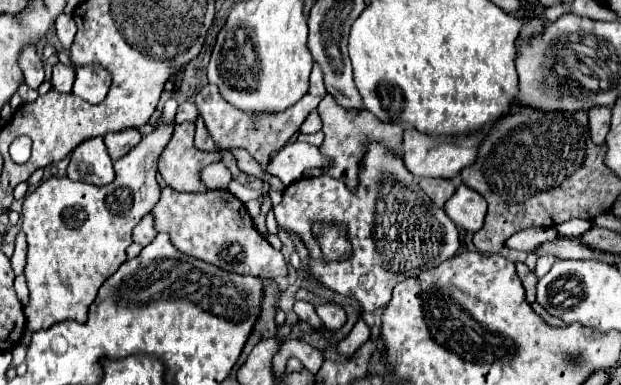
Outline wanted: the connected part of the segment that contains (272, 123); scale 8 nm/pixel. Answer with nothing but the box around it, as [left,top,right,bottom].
[196,63,326,167]

